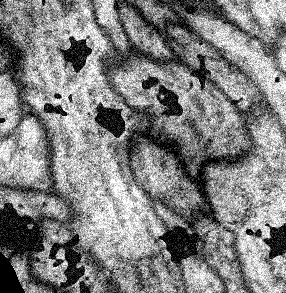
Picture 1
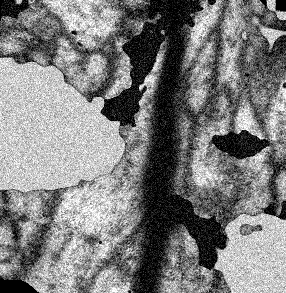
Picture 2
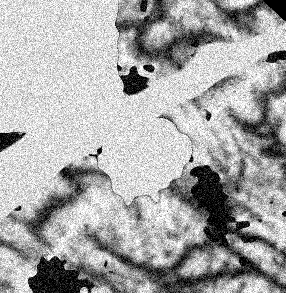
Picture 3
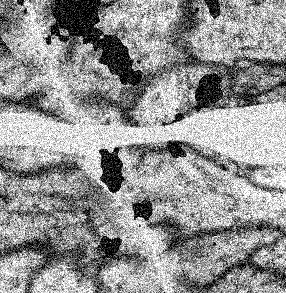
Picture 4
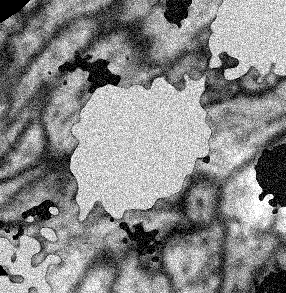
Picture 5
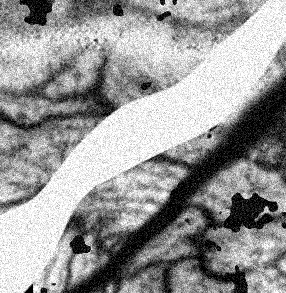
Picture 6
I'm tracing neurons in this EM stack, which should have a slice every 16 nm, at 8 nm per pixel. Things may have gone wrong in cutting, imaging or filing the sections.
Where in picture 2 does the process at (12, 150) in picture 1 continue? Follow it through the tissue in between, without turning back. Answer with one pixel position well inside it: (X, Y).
(80, 77)

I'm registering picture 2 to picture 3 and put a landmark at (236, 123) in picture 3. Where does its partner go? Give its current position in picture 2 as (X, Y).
(115, 78)

